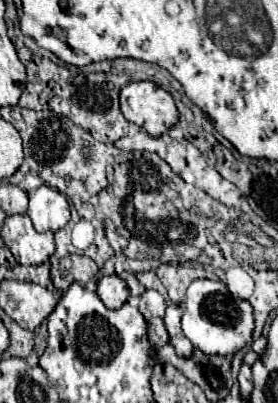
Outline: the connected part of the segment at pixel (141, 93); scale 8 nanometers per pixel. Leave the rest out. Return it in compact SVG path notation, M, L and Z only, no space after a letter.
M131 82L123 86L119 94L119 102L121 102L123 116L129 122L141 126L149 136L161 136L177 122L177 108L175 108L173 96L153 82Z

